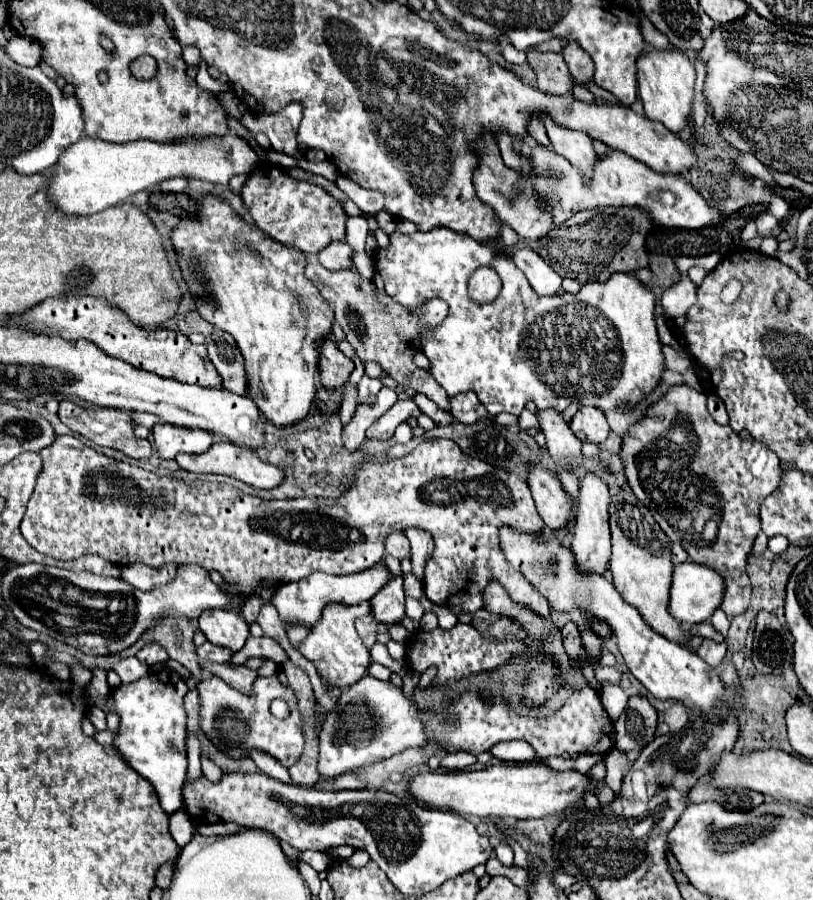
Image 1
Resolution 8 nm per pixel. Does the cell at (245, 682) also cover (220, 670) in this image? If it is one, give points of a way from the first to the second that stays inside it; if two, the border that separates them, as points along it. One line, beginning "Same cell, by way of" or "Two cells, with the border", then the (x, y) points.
Same cell, by way of (233, 676)

